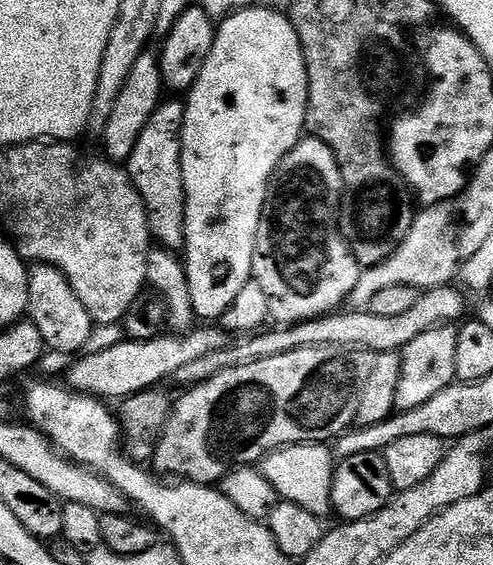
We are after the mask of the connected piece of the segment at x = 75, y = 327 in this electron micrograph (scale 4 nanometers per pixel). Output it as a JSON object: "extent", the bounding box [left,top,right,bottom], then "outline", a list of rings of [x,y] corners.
{"extent":[27,265,95,356],"outline":[[[37,265],[29,271],[27,315],[35,325],[35,329],[39,329],[46,348],[50,352],[62,351],[65,355],[74,354],[73,356],[76,356],[78,353],[84,352],[95,326],[83,301],[79,301],[79,297],[75,297],[75,289],[71,289],[67,277],[57,267]]]}

